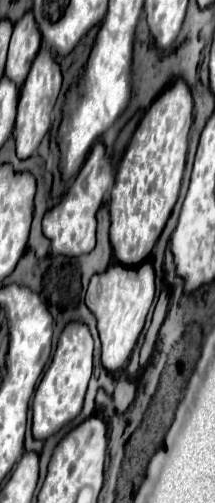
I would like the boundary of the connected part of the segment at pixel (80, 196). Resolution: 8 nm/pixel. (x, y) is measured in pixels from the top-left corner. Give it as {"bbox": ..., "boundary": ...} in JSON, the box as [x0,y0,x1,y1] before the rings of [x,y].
{"bbox":[43,144,113,256],"boundary":[[[97,144],[85,166],[81,168],[79,176],[75,178],[73,186],[69,188],[67,196],[43,218],[43,232],[51,240],[51,254],[59,256],[81,256],[89,254],[95,248],[95,214],[103,202],[103,194],[107,186],[113,182],[113,168],[103,144]]]}

